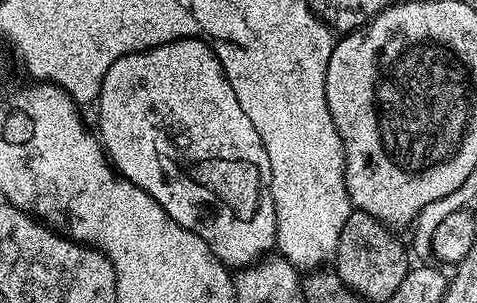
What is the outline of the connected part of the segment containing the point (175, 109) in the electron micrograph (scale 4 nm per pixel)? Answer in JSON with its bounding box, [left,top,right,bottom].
[97,37,277,271]

